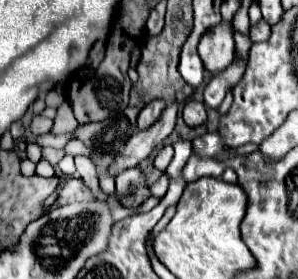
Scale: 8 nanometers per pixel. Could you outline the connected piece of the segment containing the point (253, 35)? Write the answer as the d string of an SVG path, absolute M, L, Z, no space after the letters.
M263 19L249 27L249 39L251 41L267 41L269 39L269 33L271 33L271 27Z

